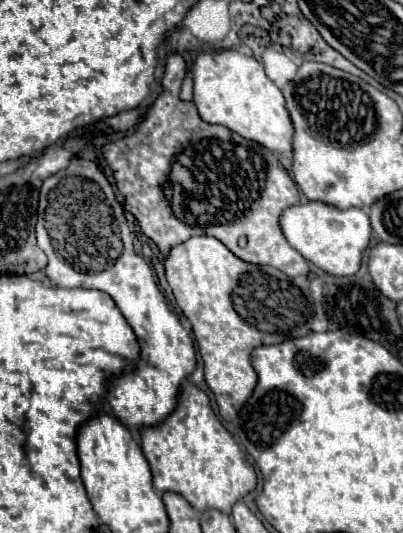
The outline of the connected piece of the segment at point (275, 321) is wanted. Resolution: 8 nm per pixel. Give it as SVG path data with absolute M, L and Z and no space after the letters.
M210 235L190 237L188 241L172 247L170 253L164 257L164 271L176 303L192 323L192 331L196 335L204 361L206 383L216 397L218 411L224 419L230 421L238 415L240 407L252 395L252 389L256 385L256 373L250 365L250 351L258 345L274 345L310 333L312 301L308 289L306 285L296 287L292 279L270 265L252 265L238 259L222 241Z

